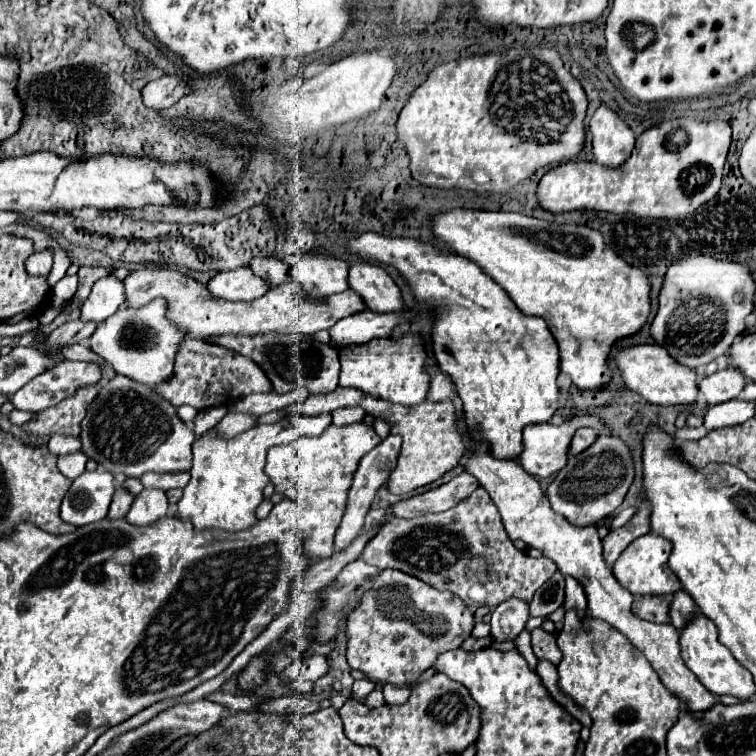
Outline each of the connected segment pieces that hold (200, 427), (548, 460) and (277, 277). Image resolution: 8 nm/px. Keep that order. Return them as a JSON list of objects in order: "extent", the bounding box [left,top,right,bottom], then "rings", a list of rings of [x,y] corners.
[{"extent":[194,405,228,437],"rings":[[[226,405],[216,407],[216,409],[206,409],[204,413],[198,413],[198,415],[196,415],[196,421],[194,421],[194,433],[196,433],[198,437],[202,437],[202,435],[204,435],[206,431],[210,431],[226,413],[228,413]]]},{"extent":[518,415,604,477],"rings":[[[582,415],[572,419],[572,421],[564,421],[562,425],[554,425],[554,423],[536,423],[536,425],[528,425],[524,427],[524,439],[522,439],[522,453],[518,455],[518,463],[522,465],[524,471],[528,471],[530,475],[540,475],[540,477],[550,477],[554,473],[558,473],[564,465],[566,465],[566,457],[568,457],[568,445],[572,439],[572,433],[578,427],[591,427],[599,431],[604,430],[601,419],[592,415]]]},{"extent":[250,257,290,287],"rings":[[[256,257],[256,259],[252,259],[250,267],[270,287],[278,287],[290,275],[290,265],[280,261],[280,259],[262,259],[262,257]]]}]

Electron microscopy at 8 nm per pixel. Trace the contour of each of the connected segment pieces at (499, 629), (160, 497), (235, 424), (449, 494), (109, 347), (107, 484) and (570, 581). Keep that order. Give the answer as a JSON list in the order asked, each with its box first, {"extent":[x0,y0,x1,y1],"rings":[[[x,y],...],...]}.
[{"extent":[490,597,528,643],"rings":[[[516,597],[500,603],[492,611],[492,621],[490,621],[490,637],[494,643],[502,641],[512,641],[520,635],[528,621],[528,603],[520,601]]]},{"extent":[126,489,168,527],"rings":[[[144,489],[132,503],[126,521],[136,527],[148,527],[168,515],[168,499],[160,489]]]},{"extent":[212,413,256,437],"rings":[[[228,413],[212,431],[220,433],[222,437],[236,437],[238,433],[244,433],[256,425],[256,419],[246,413]]]},{"extent":[390,473,480,517],"rings":[[[460,473],[454,479],[450,479],[448,483],[430,489],[426,493],[414,495],[410,499],[398,501],[390,513],[398,515],[398,517],[416,517],[416,515],[426,515],[426,513],[440,513],[446,511],[450,507],[454,507],[456,503],[460,503],[462,499],[466,499],[472,491],[476,491],[480,485],[476,481],[476,477],[472,477],[470,473]]]},{"extent":[90,299,184,385],"rings":[[[156,299],[144,309],[124,309],[120,307],[112,317],[108,317],[90,337],[90,347],[102,359],[106,359],[120,375],[126,375],[144,385],[158,385],[172,375],[176,345],[184,337],[164,321],[164,301]]]},{"extent":[60,471,116,527],"rings":[[[84,471],[68,489],[60,517],[76,527],[100,521],[106,517],[116,491],[116,479],[108,471]]]},{"extent":[562,577,586,617],"rings":[[[566,577],[566,597],[562,605],[566,611],[574,609],[578,617],[586,615],[586,595],[584,595],[582,585],[574,577]]]}]

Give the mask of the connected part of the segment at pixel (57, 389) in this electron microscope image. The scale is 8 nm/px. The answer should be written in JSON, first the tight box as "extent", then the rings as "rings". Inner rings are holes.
{"extent":[10,361,102,411],"rings":[[[60,361],[52,369],[40,373],[18,389],[10,399],[20,411],[40,411],[60,403],[64,397],[72,395],[76,389],[98,383],[102,377],[102,367],[98,363],[88,361]]]}

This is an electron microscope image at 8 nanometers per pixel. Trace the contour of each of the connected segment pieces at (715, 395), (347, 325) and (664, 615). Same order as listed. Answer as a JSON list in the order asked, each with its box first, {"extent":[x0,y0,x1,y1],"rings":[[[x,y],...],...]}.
[{"extent":[698,369,746,407],"rings":[[[724,369],[724,371],[716,371],[710,377],[704,377],[698,383],[698,389],[700,389],[702,401],[712,407],[712,405],[736,399],[744,389],[744,385],[746,381],[738,369]]]},{"extent":[330,309,414,349],"rings":[[[364,309],[360,313],[340,319],[330,329],[330,337],[332,337],[330,343],[342,349],[352,343],[368,343],[376,337],[390,337],[394,325],[404,319],[414,319],[414,313],[406,311],[402,315],[396,315],[396,313],[380,315],[380,313],[372,313],[370,309]]]},{"extent":[632,597,668,623],"rings":[[[640,597],[634,599],[632,611],[646,621],[666,623],[668,621],[668,599],[662,597]]]}]

